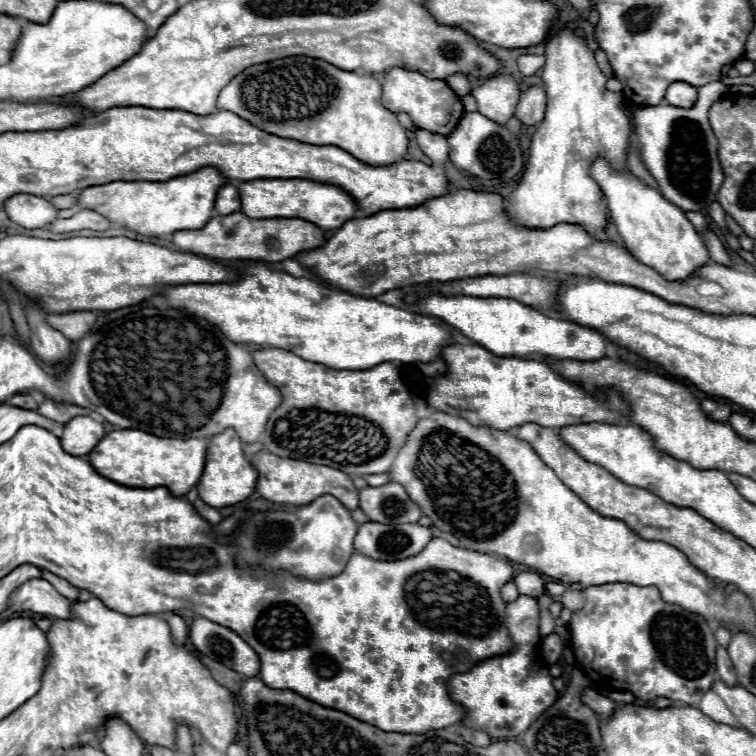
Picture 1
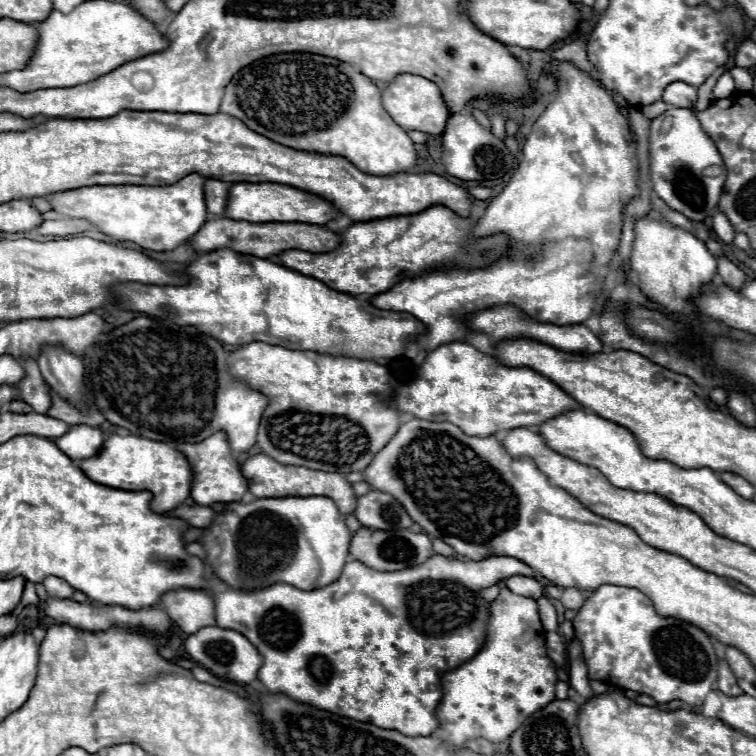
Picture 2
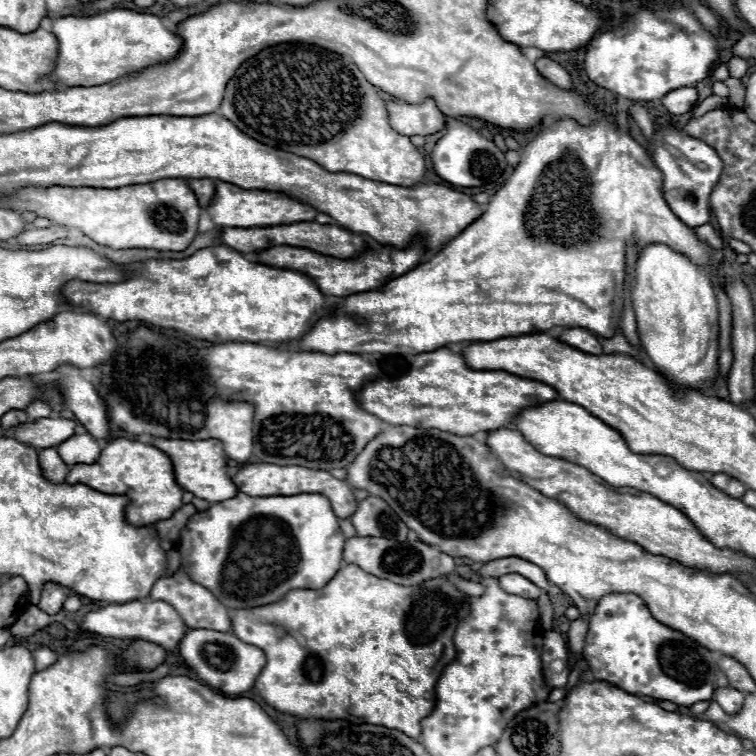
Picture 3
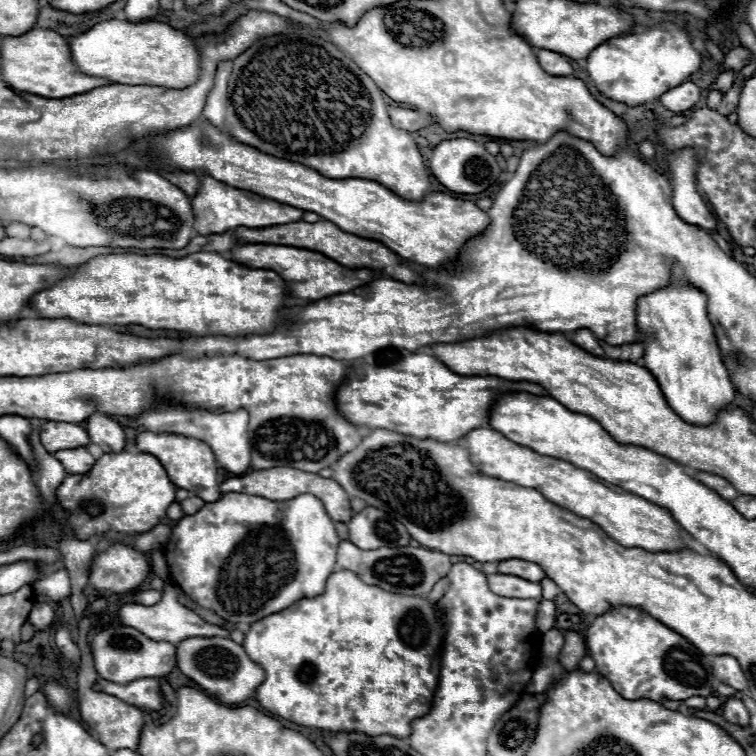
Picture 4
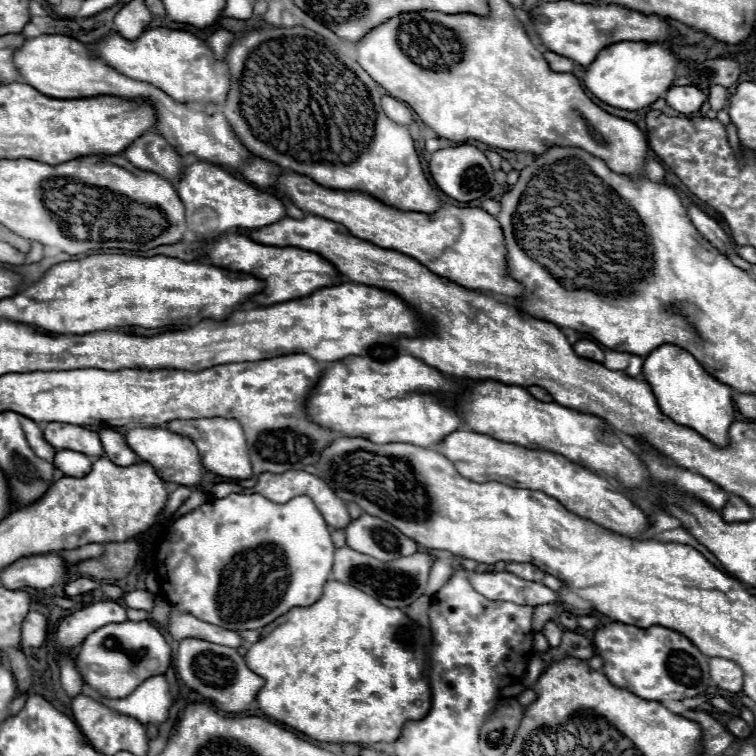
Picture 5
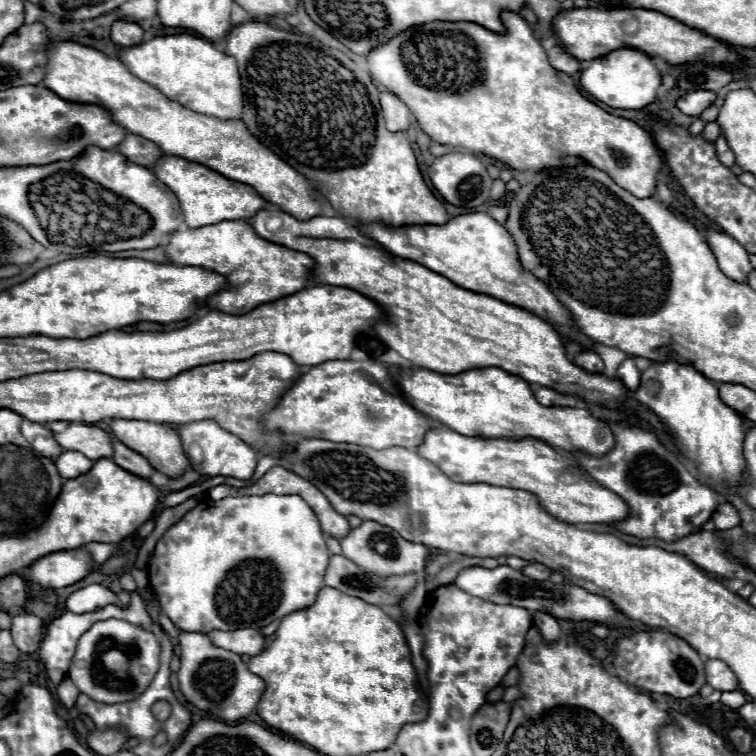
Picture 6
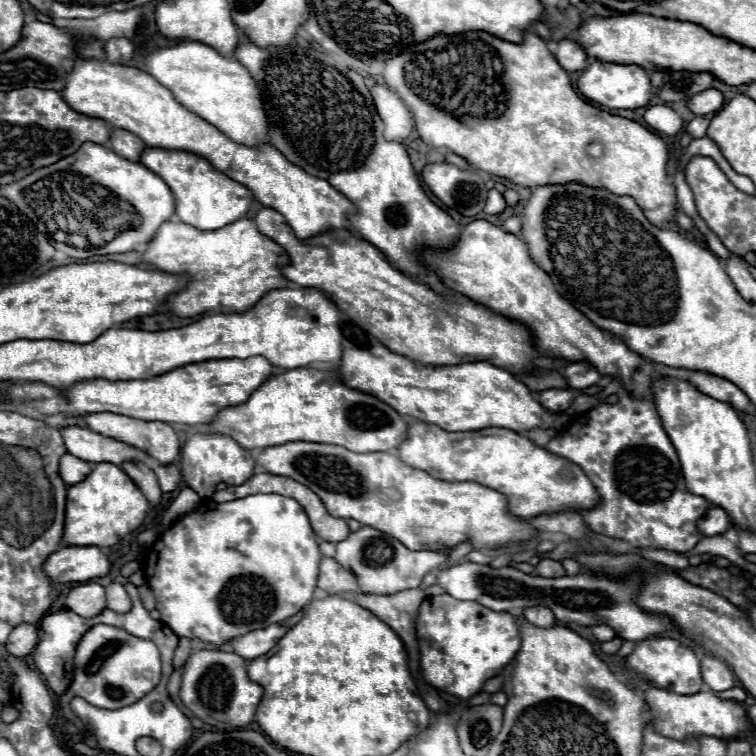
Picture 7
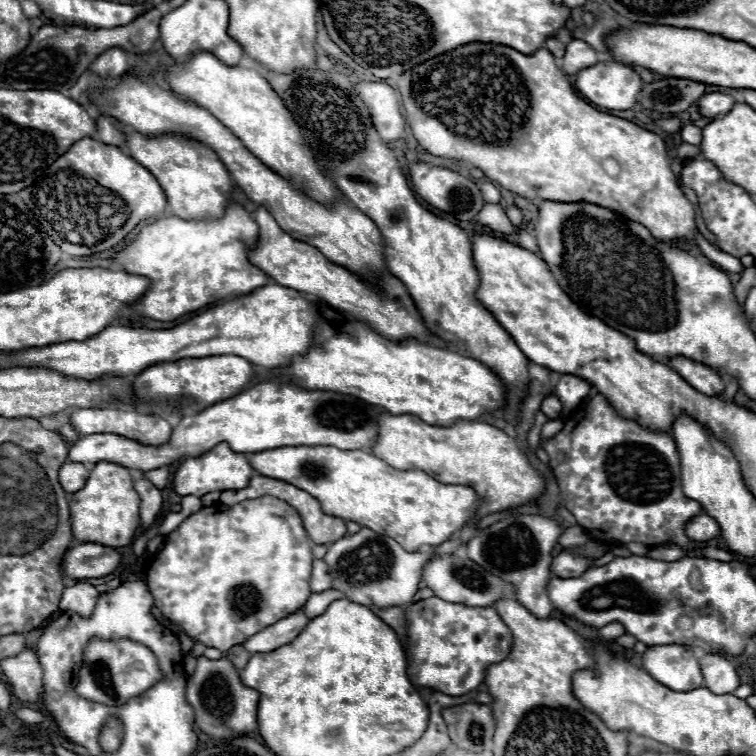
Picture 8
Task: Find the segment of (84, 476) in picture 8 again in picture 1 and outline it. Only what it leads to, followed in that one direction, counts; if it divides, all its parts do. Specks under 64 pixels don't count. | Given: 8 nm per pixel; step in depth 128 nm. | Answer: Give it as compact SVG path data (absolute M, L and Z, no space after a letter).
M74 416L64 424L64 434L60 438L62 448L72 456L84 456L94 450L94 444L104 436L104 424L90 416Z

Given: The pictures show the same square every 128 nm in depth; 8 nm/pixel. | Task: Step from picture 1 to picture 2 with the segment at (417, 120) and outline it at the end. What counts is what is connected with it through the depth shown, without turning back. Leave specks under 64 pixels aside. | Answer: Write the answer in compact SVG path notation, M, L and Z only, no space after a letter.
M402 74L388 82L382 90L382 104L398 126L402 126L404 130L420 130L426 134L442 134L448 118L452 116L446 102L442 100L442 94L438 92L438 86L432 80L414 74Z

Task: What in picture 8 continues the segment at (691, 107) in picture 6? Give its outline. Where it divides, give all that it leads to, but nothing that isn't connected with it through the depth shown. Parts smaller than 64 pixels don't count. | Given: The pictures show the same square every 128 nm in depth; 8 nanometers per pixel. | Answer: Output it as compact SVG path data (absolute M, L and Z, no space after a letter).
M710 92L704 94L698 100L698 110L702 116L718 116L718 114L726 114L732 106L736 104L736 100L728 94L720 94L720 92Z

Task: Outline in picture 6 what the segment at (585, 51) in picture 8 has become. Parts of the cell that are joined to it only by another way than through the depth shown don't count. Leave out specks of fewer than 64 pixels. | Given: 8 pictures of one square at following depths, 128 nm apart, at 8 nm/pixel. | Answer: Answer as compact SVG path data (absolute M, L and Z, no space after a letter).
M558 46L548 50L548 60L550 60L552 68L566 72L566 74L574 74L576 70L580 70L580 62L574 56L562 52L562 48L558 48Z

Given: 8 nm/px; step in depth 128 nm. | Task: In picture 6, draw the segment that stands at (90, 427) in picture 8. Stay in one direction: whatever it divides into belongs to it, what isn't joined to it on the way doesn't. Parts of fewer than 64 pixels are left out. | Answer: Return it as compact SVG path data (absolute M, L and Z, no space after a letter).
M108 420L108 426L112 428L114 438L124 442L134 452L142 454L156 472L162 472L170 478L180 478L190 468L190 460L184 454L182 440L176 430L164 424L152 424L152 422L140 422L140 420Z

